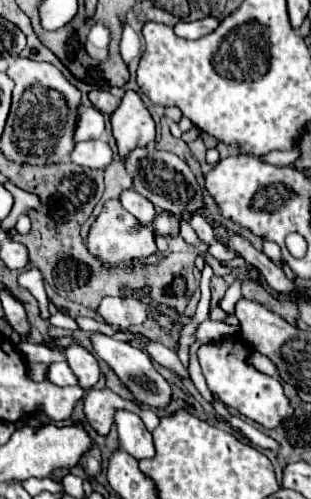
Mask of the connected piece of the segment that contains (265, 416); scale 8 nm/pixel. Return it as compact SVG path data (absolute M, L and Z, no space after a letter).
M230 337L222 339L220 343L202 345L198 351L198 359L202 365L202 373L206 377L206 385L214 397L218 397L224 405L240 411L244 417L264 425L266 429L274 429L278 427L278 423L282 423L292 415L292 407L278 379L272 379L246 363L248 353L250 347L244 339Z

